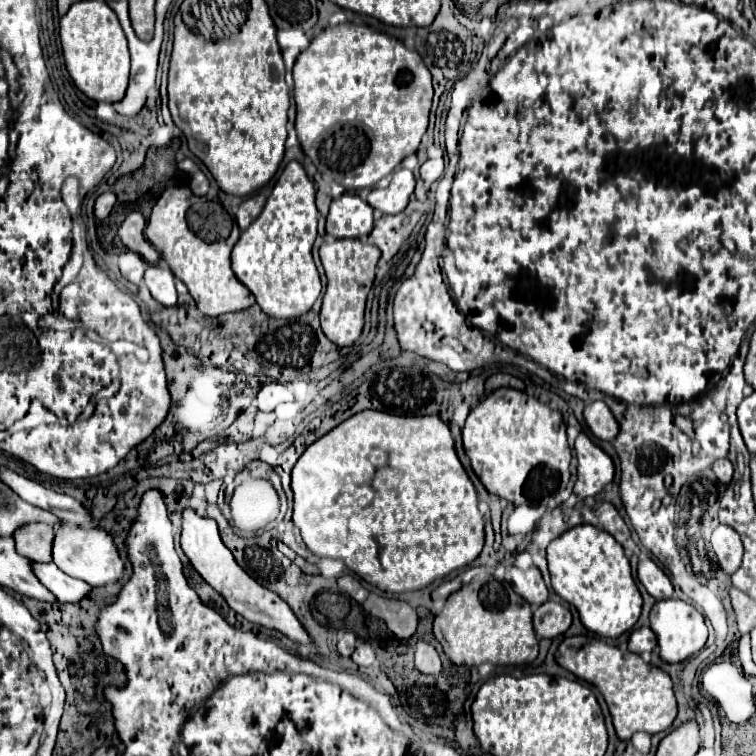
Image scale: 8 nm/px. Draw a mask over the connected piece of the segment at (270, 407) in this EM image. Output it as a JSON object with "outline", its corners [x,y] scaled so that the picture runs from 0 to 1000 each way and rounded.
{"outline":[[[372,507],[351,509],[339,524],[340,538],[343,538],[343,544],[349,545],[362,544],[366,536],[374,533],[374,530],[388,530],[388,522]]]}

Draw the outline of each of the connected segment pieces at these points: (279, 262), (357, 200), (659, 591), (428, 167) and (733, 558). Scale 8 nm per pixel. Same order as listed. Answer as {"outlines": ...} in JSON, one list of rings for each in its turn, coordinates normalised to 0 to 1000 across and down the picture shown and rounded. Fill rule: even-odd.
{"outlines":[[[[385,213],[353,261],[348,282],[319,308],[306,335],[311,366],[337,390],[340,403],[361,422],[396,422],[425,388],[422,361],[411,337],[419,313],[417,247],[398,216]]],[[[454,255],[438,269],[430,300],[443,316],[483,316],[493,303],[493,276],[475,258]]],[[[848,737],[843,750],[843,763],[856,779],[856,784],[866,792],[885,792],[890,790],[890,771],[885,761],[858,737]]],[[[566,210],[556,221],[556,234],[562,241],[565,250],[571,246],[574,241],[582,237],[587,230],[589,216],[586,210],[575,213],[575,210]]],[[[951,694],[940,708],[940,721],[948,734],[951,753],[967,763],[980,747],[983,721],[980,721],[978,708],[972,705],[972,700],[967,700],[962,694]]]]}

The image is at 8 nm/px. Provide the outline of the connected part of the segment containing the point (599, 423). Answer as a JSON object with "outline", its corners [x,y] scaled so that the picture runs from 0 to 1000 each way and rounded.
{"outline":[[[787,530],[787,533],[776,536],[774,544],[771,544],[771,549],[774,549],[774,557],[776,557],[782,573],[790,581],[806,583],[806,586],[813,583],[813,578],[819,573],[816,570],[819,567],[819,560],[813,557],[811,546],[806,544],[806,538],[798,530]]]}

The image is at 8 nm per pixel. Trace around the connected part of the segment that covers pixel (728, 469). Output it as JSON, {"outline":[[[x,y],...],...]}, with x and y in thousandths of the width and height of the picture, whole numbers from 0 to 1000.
{"outline":[[[951,607],[951,610],[946,610],[943,623],[946,623],[948,634],[951,634],[954,639],[959,639],[959,642],[962,642],[962,639],[967,636],[967,631],[970,631],[970,615],[967,615],[964,607]]]}

